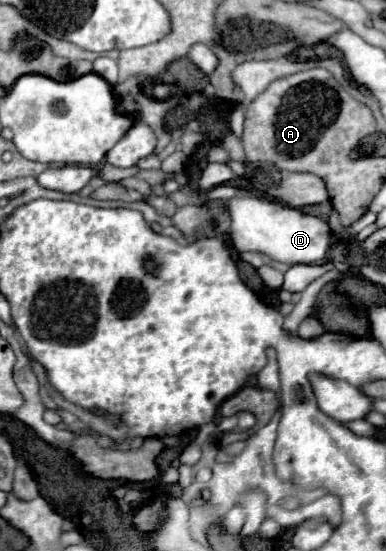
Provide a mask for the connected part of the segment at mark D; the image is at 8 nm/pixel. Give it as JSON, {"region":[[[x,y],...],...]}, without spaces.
{"region":[[[239,196],[229,200],[231,206],[231,240],[233,246],[243,252],[261,252],[277,262],[285,264],[315,264],[327,260],[331,246],[331,228],[317,216],[303,214],[301,210],[281,206],[255,196]]]}

